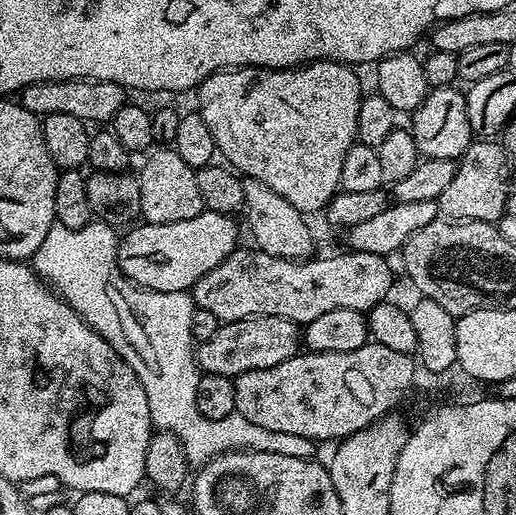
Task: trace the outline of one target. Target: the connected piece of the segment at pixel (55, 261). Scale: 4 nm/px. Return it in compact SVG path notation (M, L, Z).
M97 219L79 229L55 223L48 235L44 235L44 243L36 247L32 268L41 280L68 303L68 307L72 307L72 311L76 311L76 315L80 315L80 319L84 319L84 323L88 323L88 327L97 331L114 348L116 355L120 355L120 359L124 359L124 363L128 363L132 371L136 371L136 379L140 379L144 395L148 395L151 426L163 433L171 433L182 444L184 455L194 467L201 467L213 457L231 451L313 458L315 442L309 441L304 435L288 435L285 431L268 431L268 427L256 427L256 423L248 423L248 419L244 419L244 415L238 412L228 415L228 419L208 419L200 415L200 407L196 407L196 387L200 370L196 342L192 335L192 315L196 308L193 296L140 289L133 283L118 285L117 264L110 263L110 266L106 266L106 257L114 259L118 255L120 237L114 233L117 233L115 226L105 225Z

